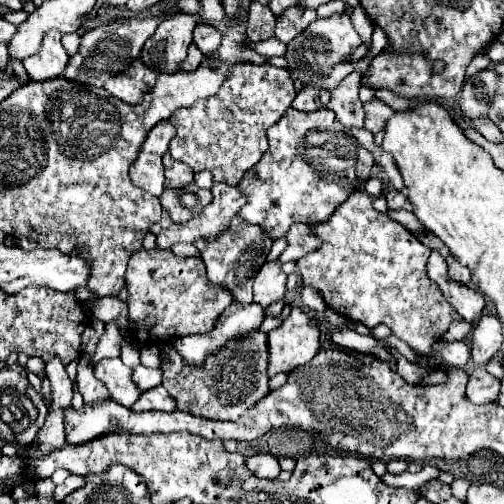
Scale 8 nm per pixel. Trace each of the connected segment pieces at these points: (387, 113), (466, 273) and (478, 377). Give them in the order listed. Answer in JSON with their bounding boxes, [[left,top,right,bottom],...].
[[364,100,394,134],[448,260,470,286],[466,368,500,404]]

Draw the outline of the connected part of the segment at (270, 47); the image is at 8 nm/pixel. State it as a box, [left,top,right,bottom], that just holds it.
[245,37,287,57]

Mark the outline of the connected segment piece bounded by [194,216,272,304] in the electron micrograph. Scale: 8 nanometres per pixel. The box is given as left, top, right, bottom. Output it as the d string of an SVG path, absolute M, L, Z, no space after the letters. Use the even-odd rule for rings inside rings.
M234 216L230 228L222 232L214 242L198 240L194 242L196 248L202 254L202 260L206 264L206 276L212 284L224 286L232 296L236 304L250 304L252 302L252 282L258 274L258 268L264 264L264 254L270 252L272 240L262 232L262 228L246 226L246 222L240 216Z

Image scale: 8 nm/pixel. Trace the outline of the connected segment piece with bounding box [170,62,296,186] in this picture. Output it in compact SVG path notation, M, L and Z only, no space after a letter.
M250 62L236 64L216 96L198 100L192 108L180 108L170 116L176 128L170 154L174 160L188 164L194 172L210 170L214 182L236 186L268 150L266 130L280 120L294 98L296 90L284 68Z

